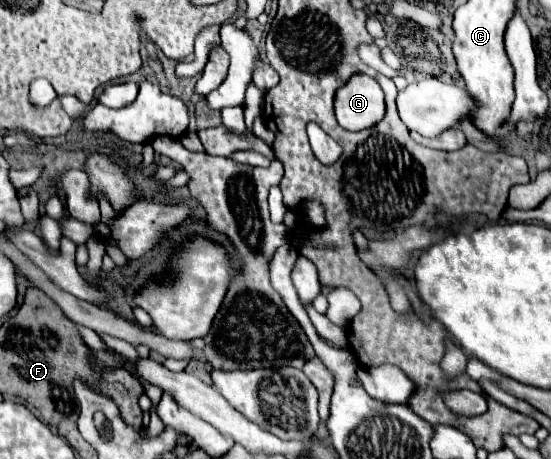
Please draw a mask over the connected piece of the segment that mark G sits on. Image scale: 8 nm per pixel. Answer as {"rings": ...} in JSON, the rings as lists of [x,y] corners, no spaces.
{"rings":[[[356,74],[336,92],[336,118],[346,130],[364,130],[384,118],[384,92],[370,76]]]}

